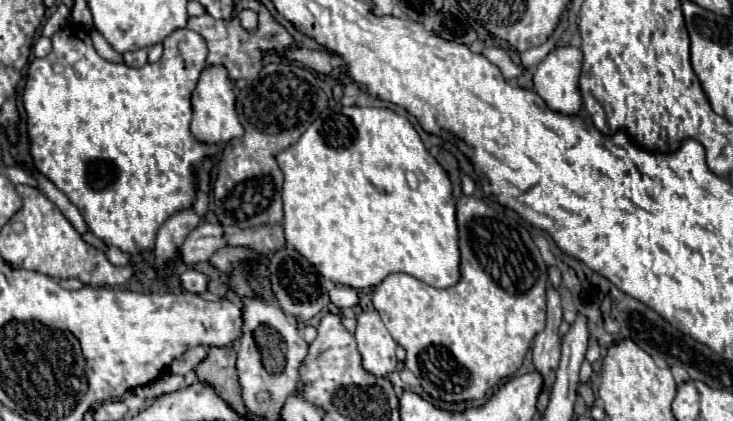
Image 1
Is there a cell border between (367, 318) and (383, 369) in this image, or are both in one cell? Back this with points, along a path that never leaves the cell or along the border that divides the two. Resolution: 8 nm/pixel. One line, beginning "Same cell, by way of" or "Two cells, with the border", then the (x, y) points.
Same cell, by way of (378, 368)

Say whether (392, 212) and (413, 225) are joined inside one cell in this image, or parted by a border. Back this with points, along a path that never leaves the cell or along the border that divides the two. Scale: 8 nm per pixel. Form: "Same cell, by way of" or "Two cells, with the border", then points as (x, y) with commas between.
Same cell, by way of (402, 220)

